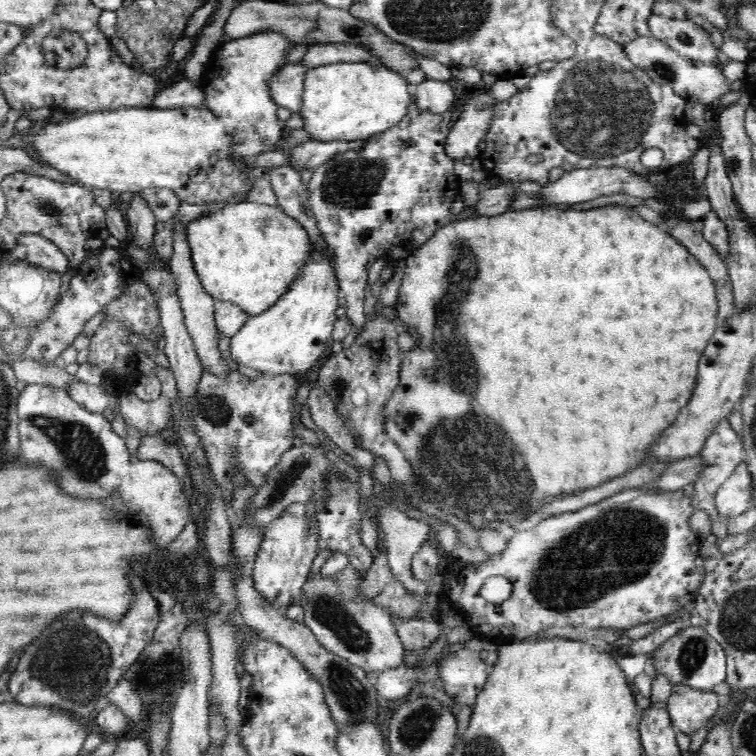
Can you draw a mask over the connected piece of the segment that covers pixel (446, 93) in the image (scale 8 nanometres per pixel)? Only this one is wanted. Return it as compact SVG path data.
M428 78L422 84L418 84L416 96L422 112L442 114L452 110L452 102L456 94L454 94L454 88L450 86L452 82L440 82L440 80L428 80Z

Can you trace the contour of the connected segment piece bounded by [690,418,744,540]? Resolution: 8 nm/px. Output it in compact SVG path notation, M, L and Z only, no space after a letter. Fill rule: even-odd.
M724 418L718 428L710 434L710 438L706 440L704 448L698 452L698 458L702 462L700 466L700 472L694 476L694 490L696 490L696 496L690 498L690 508L692 510L706 510L712 518L712 534L718 536L718 538L726 538L726 522L720 518L720 510L718 510L718 504L716 504L716 494L720 490L720 486L736 472L736 468L744 462L744 444L740 440L740 436L732 430L730 426L730 420Z

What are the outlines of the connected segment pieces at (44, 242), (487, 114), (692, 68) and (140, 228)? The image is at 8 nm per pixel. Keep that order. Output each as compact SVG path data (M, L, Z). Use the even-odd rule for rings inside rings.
M22 234L18 238L18 246L10 252L10 256L18 262L40 266L46 268L48 272L56 272L62 276L68 270L72 270L70 260L60 252L60 248L40 234Z
M480 88L464 104L464 110L446 142L446 156L452 162L466 156L472 160L476 156L482 156L482 152L478 152L478 144L486 140L486 134L490 130L494 118L494 104L496 100L492 98L492 94L486 94Z
M646 36L646 38L638 38L634 42L630 42L626 48L628 58L644 72L650 74L652 80L660 82L662 86L670 84L674 88L674 92L682 98L686 98L688 102L700 102L700 104L712 104L714 100L718 100L720 96L724 96L726 92L730 92L730 84L724 74L722 74L722 66L718 64L706 64L706 62L694 62L692 58L684 58L680 56L680 52L672 50L668 44L664 44L658 38Z
M134 194L134 198L130 200L130 208L126 216L128 216L128 226L130 226L128 230L130 230L132 244L136 248L150 248L158 220L148 208L148 204L142 202L140 194Z

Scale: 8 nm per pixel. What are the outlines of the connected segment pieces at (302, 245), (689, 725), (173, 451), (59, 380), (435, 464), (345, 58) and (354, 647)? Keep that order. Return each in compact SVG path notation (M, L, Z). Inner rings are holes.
M234 202L200 220L188 224L192 262L202 286L216 300L232 302L250 318L258 318L274 308L298 278L304 278L306 266L314 260L314 246L308 230L288 216L282 206L256 202Z
M674 684L668 700L668 710L674 728L680 734L694 736L704 730L712 716L718 712L718 694L712 690L698 690L686 684Z
M156 436L144 438L140 452L138 452L138 458L140 460L158 460L160 464L166 464L180 478L192 476L190 462L188 462L188 458L182 458L182 450L176 448L176 444L172 444L172 446L162 444L162 440Z
M18 358L18 360L12 360L12 368L16 372L16 378L26 386L32 386L32 384L52 386L70 394L70 386L74 384L74 376L66 374L64 368L58 368L56 362L40 364L40 362Z
M462 184L458 198L462 198L466 204L466 216L438 228L428 242L424 242L416 254L406 260L402 288L394 308L398 310L398 318L402 322L418 328L422 342L410 352L402 354L400 384L386 402L386 434L400 446L406 460L414 468L414 474L420 478L424 490L422 494L426 494L426 488L432 494L440 494L442 500L434 504L442 510L442 516L446 510L454 510L456 518L470 522L474 530L500 524L520 528L522 520L536 512L536 508L542 506L548 496L594 488L614 476L630 472L630 466L640 466L650 442L654 442L654 438L658 438L666 426L674 422L680 408L690 402L698 360L716 330L716 314L720 314L720 306L716 304L718 292L714 292L716 288L714 280L708 276L710 272L706 272L702 264L678 240L672 238L672 234L666 234L658 226L646 222L632 208L602 206L592 210L560 210L546 208L544 204L542 208L524 208L486 216L478 214L476 210L480 190L480 184ZM456 368L468 368L466 372L472 374L454 374L458 372Z
M318 44L308 46L304 58L300 60L302 68L318 70L318 66L334 66L334 64L358 64L358 62L372 62L372 56L362 46L350 44Z
M310 574L306 584L302 586L300 606L306 614L306 626L312 630L316 640L328 650L328 654L336 654L348 660L352 666L362 668L366 674L394 670L404 666L406 648L398 638L398 632L392 624L392 616L376 606L374 602L354 602L350 594L342 594L342 590L334 584L332 576Z

